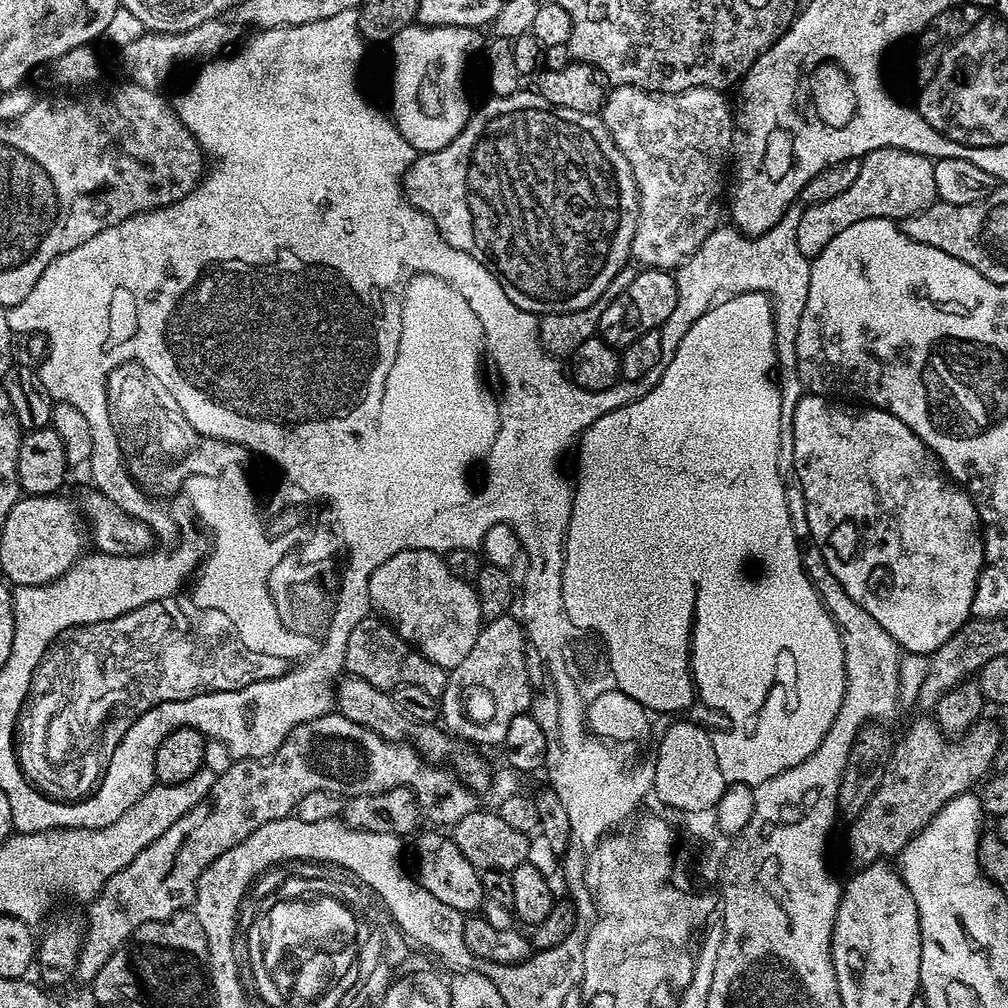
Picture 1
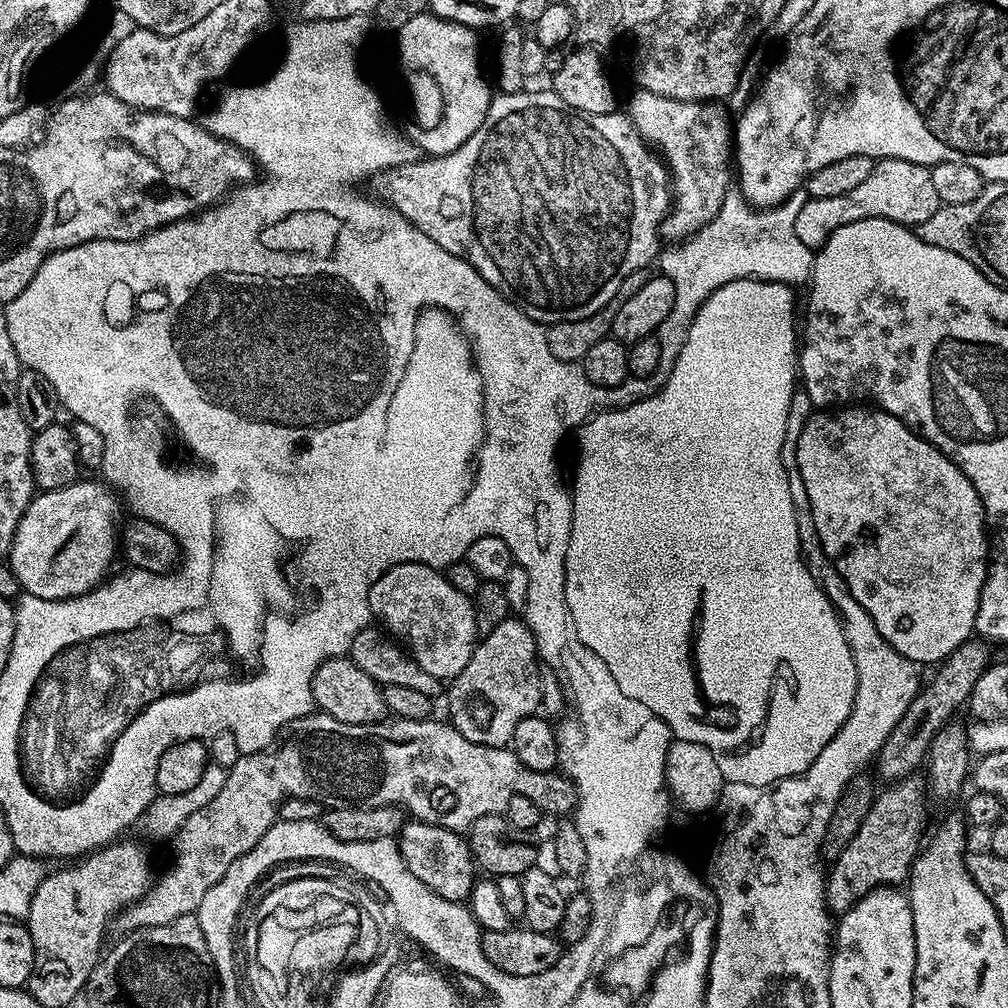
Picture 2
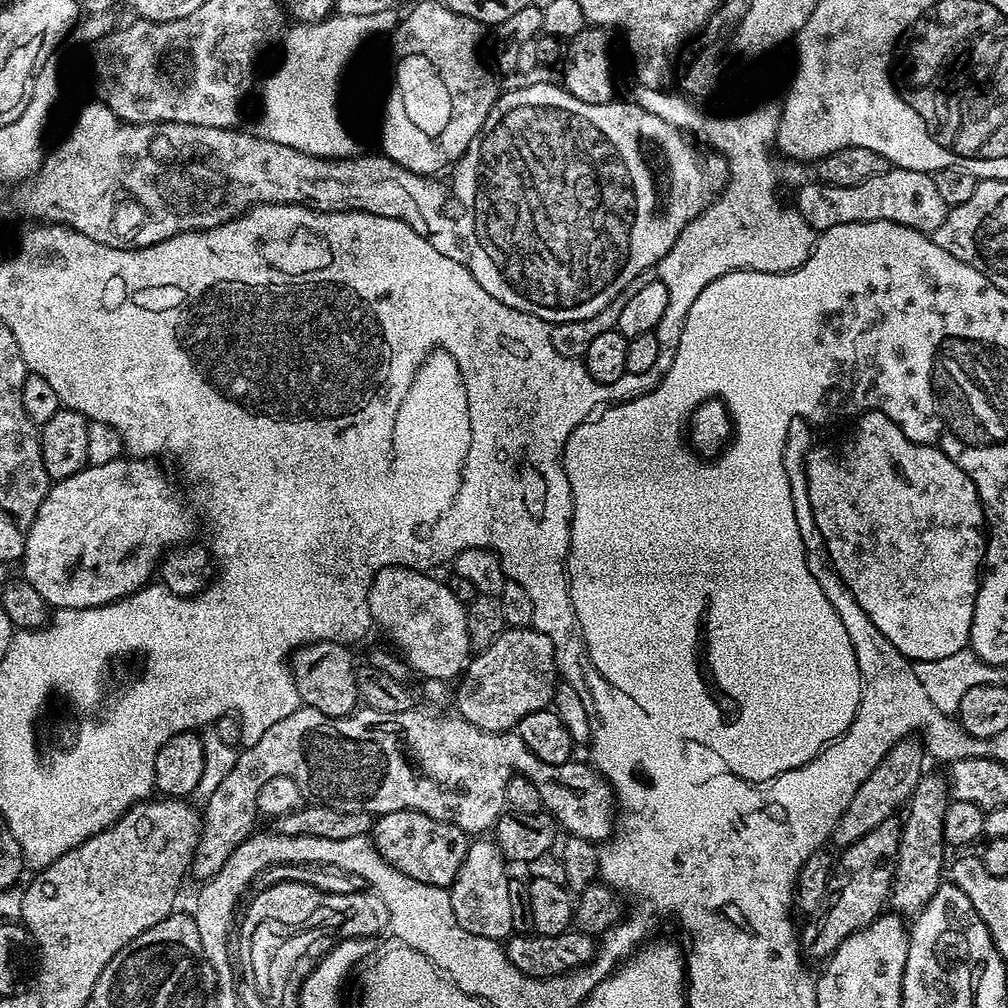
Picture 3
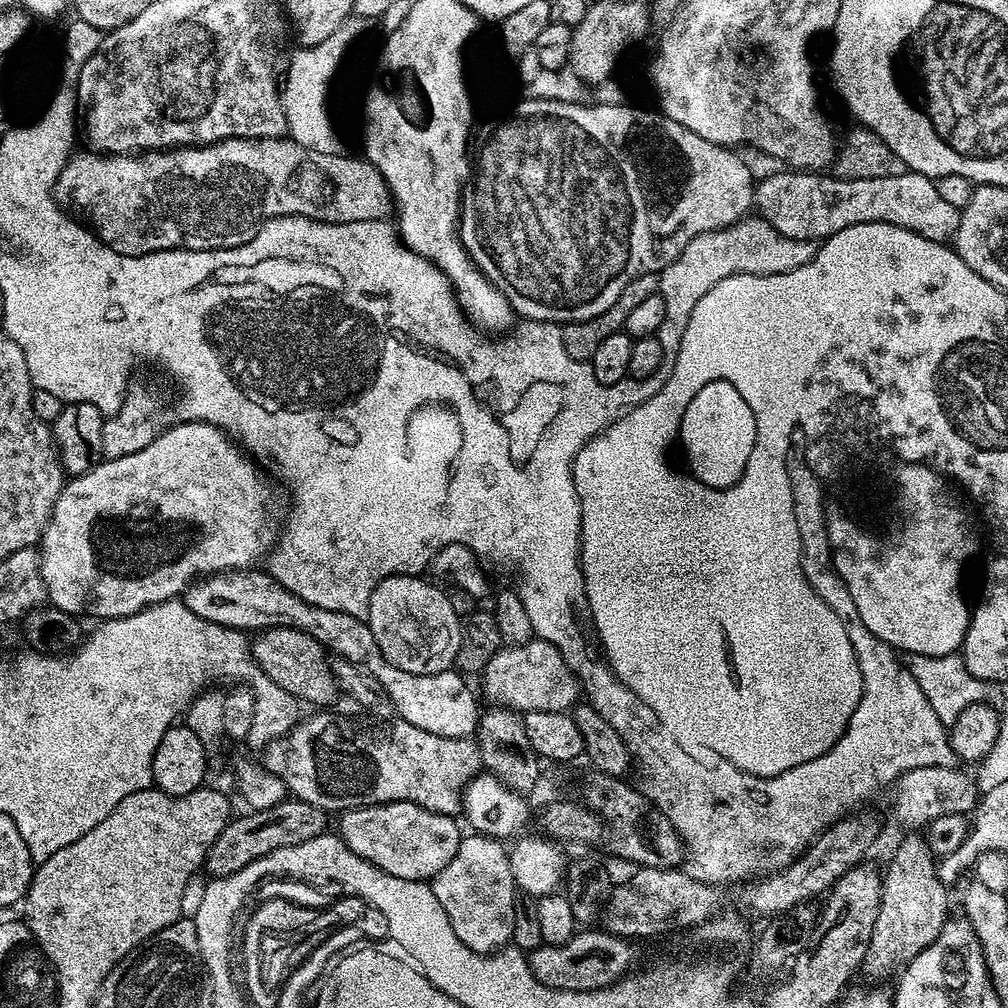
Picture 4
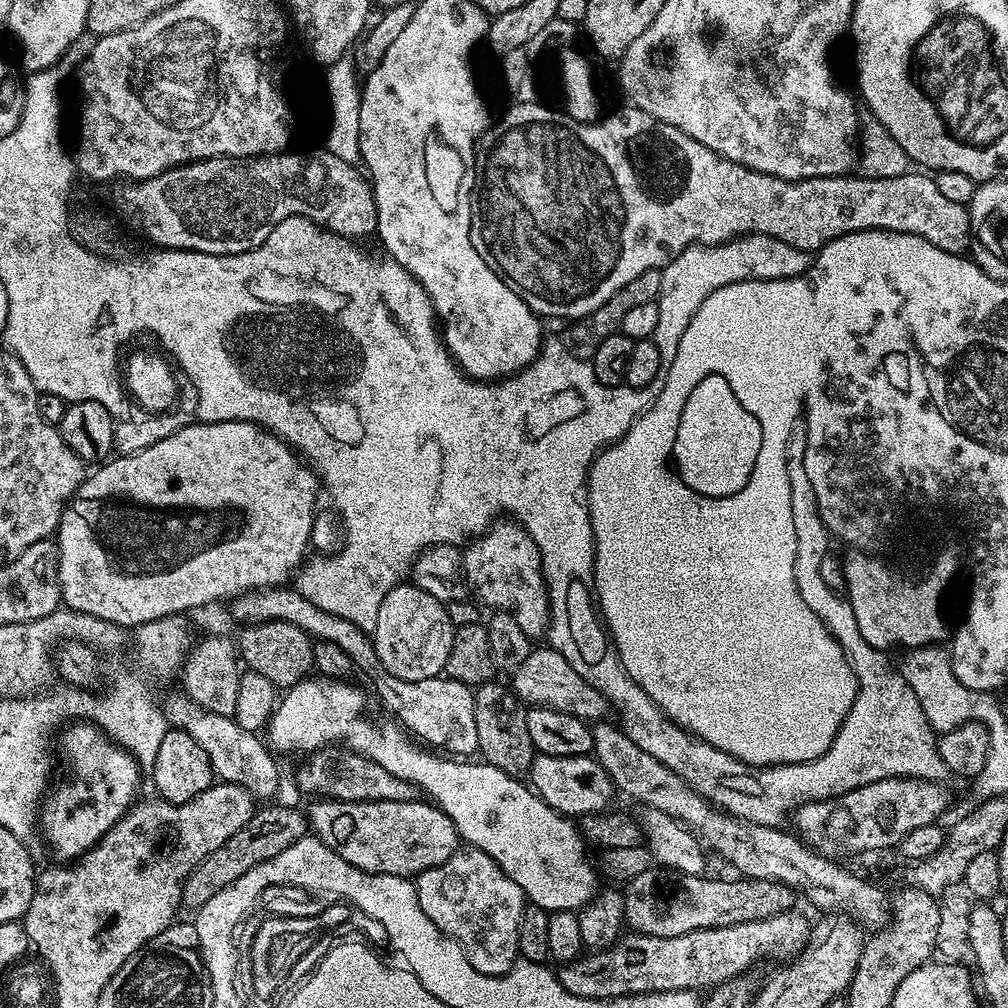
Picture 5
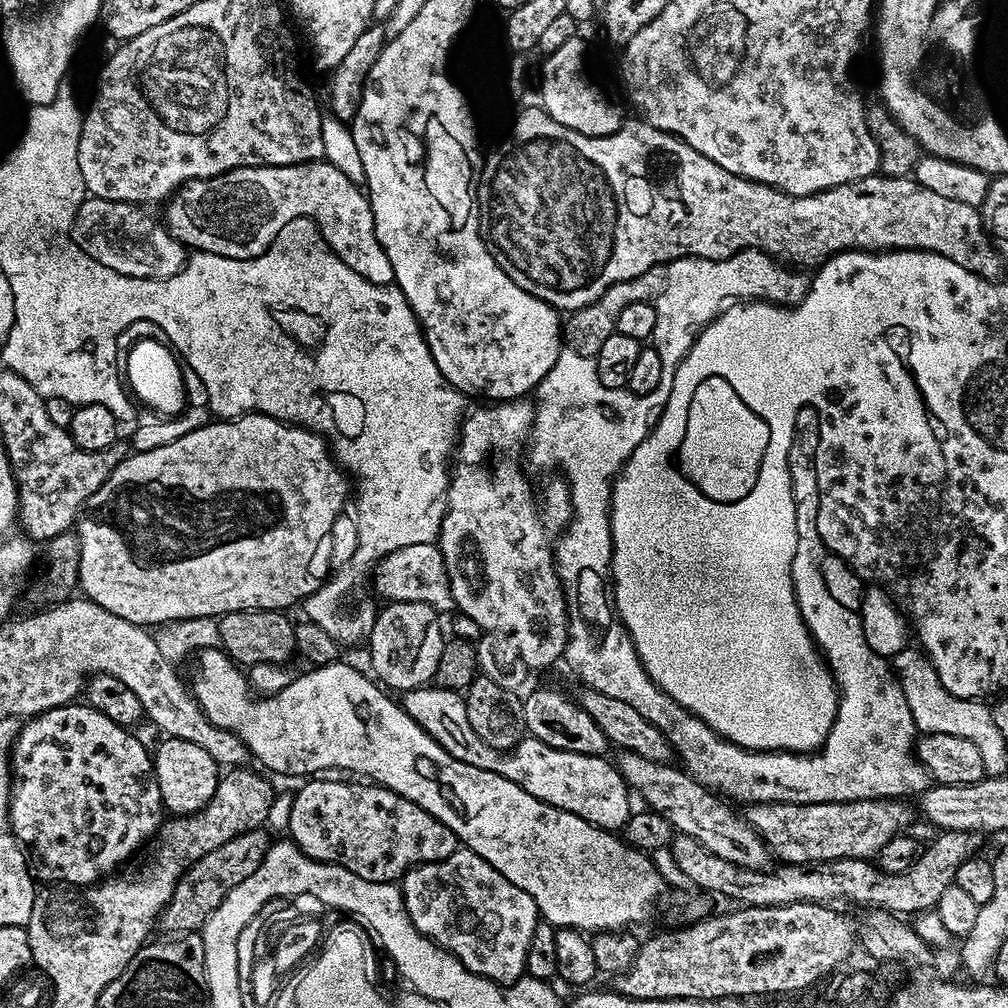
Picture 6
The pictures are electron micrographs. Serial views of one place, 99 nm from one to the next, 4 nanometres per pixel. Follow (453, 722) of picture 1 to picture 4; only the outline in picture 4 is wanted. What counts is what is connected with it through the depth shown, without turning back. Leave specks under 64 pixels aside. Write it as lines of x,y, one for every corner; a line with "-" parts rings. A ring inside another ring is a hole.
539,638
530,639
525,644
501,647
484,667
482,679
489,705
513,708
521,714
538,710
568,712
582,696
580,681
569,670
560,651

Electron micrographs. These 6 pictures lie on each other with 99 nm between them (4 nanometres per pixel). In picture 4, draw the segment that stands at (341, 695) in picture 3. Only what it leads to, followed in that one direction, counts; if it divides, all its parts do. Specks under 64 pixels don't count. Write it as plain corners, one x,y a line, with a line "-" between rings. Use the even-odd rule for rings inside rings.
270,628
257,636
260,637
251,641
250,651
257,666
264,671
266,678
270,678
270,682
282,686
282,690
286,690
305,705
332,706
328,704
335,702
338,689
330,656
313,636
293,628

